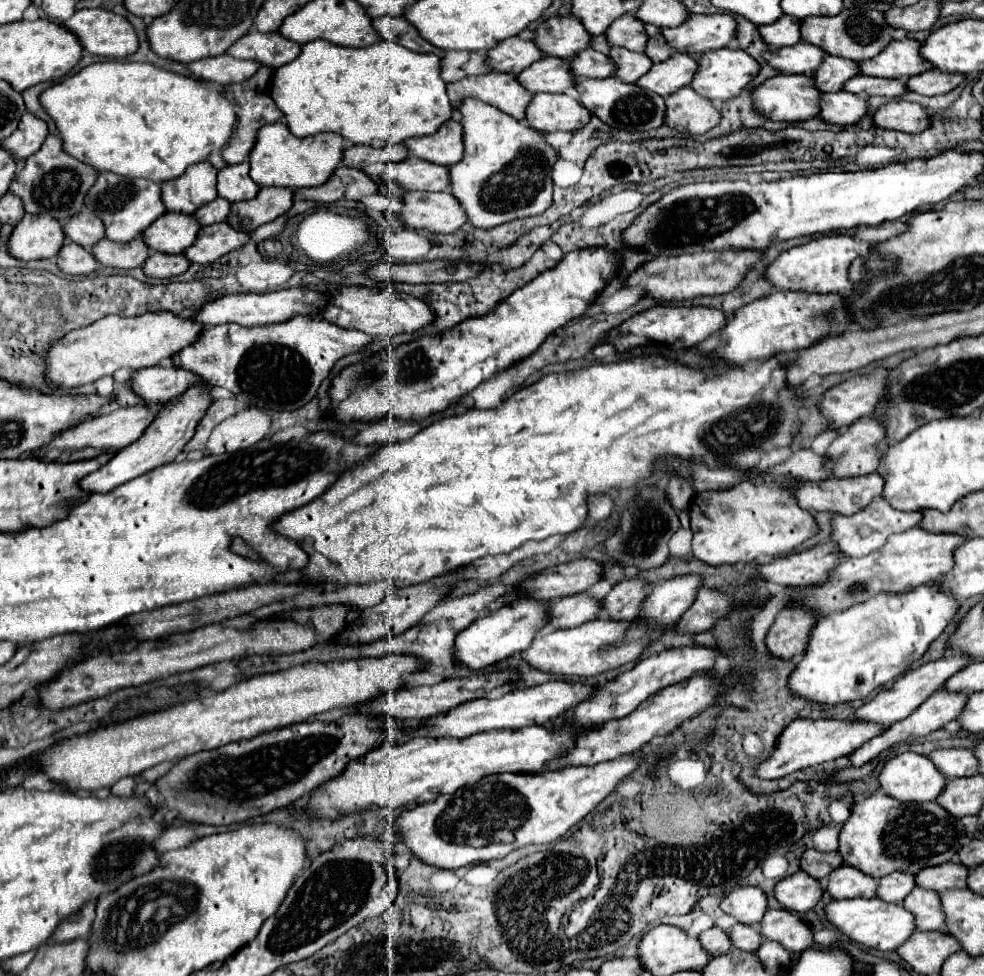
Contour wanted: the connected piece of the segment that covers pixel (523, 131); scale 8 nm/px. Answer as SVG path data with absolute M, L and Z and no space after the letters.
M474 98L464 100L460 114L464 128L464 158L458 164L450 166L450 192L452 196L456 196L456 200L460 200L460 206L468 216L468 224L480 230L488 230L504 222L542 214L552 204L550 172L554 162L558 160L554 148L544 142L544 134Z

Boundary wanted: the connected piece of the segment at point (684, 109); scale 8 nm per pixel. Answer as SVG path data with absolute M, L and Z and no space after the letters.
M686 86L666 98L664 124L690 136L706 134L720 124L720 112L708 98Z

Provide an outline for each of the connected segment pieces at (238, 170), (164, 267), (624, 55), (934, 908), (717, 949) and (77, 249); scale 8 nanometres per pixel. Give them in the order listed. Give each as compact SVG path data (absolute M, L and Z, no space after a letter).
M248 162L226 166L218 172L218 196L230 202L252 200L258 194L258 184L248 176Z
M152 252L148 256L148 260L144 262L142 270L148 278L174 278L182 272L188 270L188 260L184 258L184 254L176 254L176 256L170 256L170 254L162 254L162 252Z
M612 48L608 56L616 64L614 76L626 82L636 82L640 76L644 76L652 68L652 62L642 52L630 52L626 48Z
M914 888L906 898L904 898L904 908L914 914L916 920L916 930L932 932L932 930L942 930L944 926L944 912L940 906L940 894L924 888Z
M710 928L710 930L704 930L700 936L700 946L710 954L710 956L720 956L720 954L726 954L730 950L730 942L728 942L728 936L724 934L724 930L720 928Z
M66 242L60 248L60 252L56 256L56 264L60 266L60 270L64 274L68 274L68 272L84 272L84 276L96 272L98 266L100 266L96 262L96 258L88 250L84 250L82 246L78 246L74 242Z

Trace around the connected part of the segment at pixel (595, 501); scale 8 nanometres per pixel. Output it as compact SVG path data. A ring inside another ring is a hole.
M592 496L590 498L590 520L604 520L614 512L614 502L610 496Z

